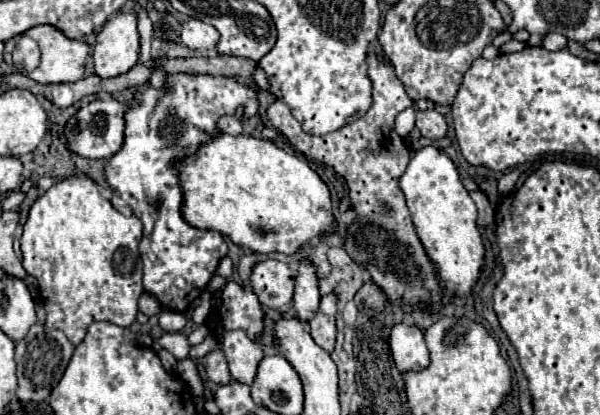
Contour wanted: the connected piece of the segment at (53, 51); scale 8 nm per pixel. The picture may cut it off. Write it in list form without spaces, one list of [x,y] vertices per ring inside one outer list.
[[[49,24],[35,26],[35,28],[27,30],[25,36],[31,36],[39,44],[39,50],[41,50],[41,64],[33,72],[27,72],[27,76],[31,80],[35,80],[39,84],[55,84],[55,82],[77,82],[83,78],[85,60],[91,52],[91,46],[87,42],[71,40],[61,30],[57,30],[55,26],[49,26]]]

